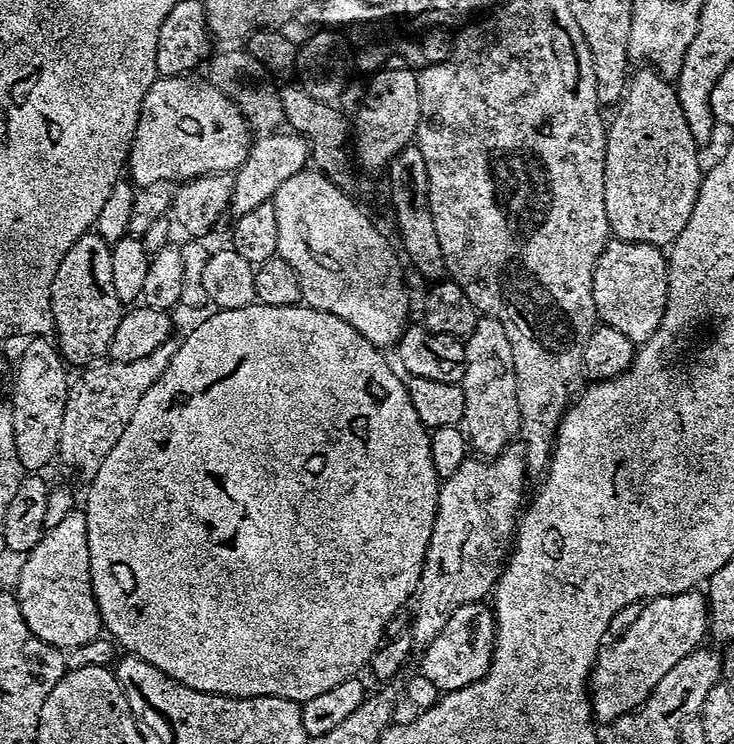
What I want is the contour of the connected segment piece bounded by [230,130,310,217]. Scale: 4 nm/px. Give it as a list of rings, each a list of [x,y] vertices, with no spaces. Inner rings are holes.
[[[277,130],[267,134],[260,134],[253,139],[252,148],[248,157],[242,162],[242,166],[236,169],[234,175],[234,194],[230,212],[233,217],[246,214],[254,210],[254,206],[262,206],[269,203],[276,195],[278,186],[286,182],[286,178],[292,178],[294,174],[305,171],[310,164],[310,149],[308,140],[304,135],[293,130]]]

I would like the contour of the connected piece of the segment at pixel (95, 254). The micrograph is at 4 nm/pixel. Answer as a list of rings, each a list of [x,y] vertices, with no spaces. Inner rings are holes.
[[[95,230],[84,233],[58,266],[54,282],[50,282],[50,306],[54,325],[54,343],[69,365],[88,366],[108,356],[110,338],[118,330],[122,305],[114,290],[114,266],[110,266],[112,250]]]

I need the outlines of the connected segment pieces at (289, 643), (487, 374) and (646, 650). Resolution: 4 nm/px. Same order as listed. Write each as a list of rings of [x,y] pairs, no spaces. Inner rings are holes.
[[[257,302],[257,303],[254,303],[254,304],[251,304],[251,305],[250,305],[250,306],[246,306],[246,307],[245,307],[245,308],[239,308],[239,309],[238,309],[238,310],[226,310],[226,309],[225,309],[225,308],[222,308],[222,309],[219,309],[219,310],[216,310],[216,311],[213,311],[213,313],[214,313],[214,314],[213,314],[213,316],[208,316],[208,317],[206,317],[206,318],[205,318],[205,320],[204,320],[204,321],[202,321],[202,322],[201,322],[201,324],[200,324],[200,325],[198,325],[198,326],[197,326],[197,328],[196,328],[196,329],[194,329],[194,330],[193,330],[193,332],[192,332],[192,333],[190,333],[190,334],[189,334],[189,336],[188,336],[188,337],[186,337],[186,338],[185,338],[185,340],[184,340],[184,341],[183,341],[183,340],[182,340],[182,339],[181,339],[181,340],[180,340],[180,341],[179,341],[179,343],[177,343],[177,346],[176,346],[176,353],[175,353],[175,354],[174,354],[174,358],[170,358],[170,366],[169,366],[169,367],[168,367],[168,368],[167,368],[167,369],[166,369],[166,370],[165,370],[165,372],[163,372],[163,374],[161,374],[161,376],[160,376],[160,377],[159,377],[159,378],[158,378],[158,382],[154,382],[154,386],[150,386],[150,390],[146,390],[146,394],[142,394],[142,402],[138,402],[138,406],[137,406],[137,407],[136,407],[136,409],[135,409],[135,410],[134,410],[134,414],[133,414],[133,415],[132,415],[132,416],[131,416],[131,417],[130,417],[130,422],[126,422],[126,430],[122,430],[122,438],[118,438],[118,442],[114,442],[114,450],[110,450],[110,454],[106,454],[106,459],[104,459],[104,461],[103,461],[103,462],[102,462],[102,466],[98,466],[98,474],[94,474],[94,475],[93,475],[93,476],[91,476],[91,477],[90,477],[90,483],[89,483],[89,484],[92,484],[92,485],[90,485],[90,486],[89,486],[89,488],[88,488],[88,497],[86,497],[86,498],[85,498],[85,500],[84,500],[84,504],[82,504],[82,510],[83,510],[83,511],[84,511],[84,513],[85,513],[85,514],[86,514],[86,530],[87,530],[87,531],[88,531],[88,545],[89,545],[89,546],[90,546],[90,574],[91,574],[91,575],[92,575],[92,589],[93,589],[93,590],[94,590],[94,598],[95,598],[95,599],[96,599],[96,605],[97,605],[97,606],[98,606],[98,610],[99,610],[99,611],[100,611],[100,623],[101,623],[101,625],[102,625],[102,628],[103,628],[103,631],[104,631],[104,632],[105,632],[105,633],[107,633],[107,632],[109,632],[109,634],[110,634],[110,635],[112,635],[112,636],[113,636],[113,638],[114,638],[114,639],[116,639],[116,640],[117,640],[117,642],[118,642],[118,643],[120,643],[120,644],[121,644],[121,646],[122,646],[122,647],[124,647],[124,649],[123,649],[123,651],[124,651],[124,652],[125,652],[125,653],[128,653],[128,654],[131,654],[131,655],[134,655],[134,656],[137,656],[137,657],[138,657],[138,658],[142,658],[142,659],[143,659],[143,660],[145,660],[145,661],[146,661],[146,662],[150,662],[150,666],[158,666],[158,670],[162,670],[162,674],[166,674],[166,675],[167,675],[167,676],[169,676],[169,677],[170,677],[170,678],[174,678],[174,679],[175,679],[175,680],[177,680],[177,681],[178,681],[178,682],[182,682],[182,683],[183,683],[183,684],[185,684],[185,685],[186,685],[186,686],[190,686],[190,687],[191,687],[191,688],[193,688],[193,689],[194,689],[194,690],[202,690],[202,691],[203,691],[203,692],[213,692],[213,693],[214,693],[214,695],[216,695],[216,696],[239,696],[239,697],[242,697],[242,696],[277,696],[277,697],[278,697],[278,698],[286,698],[286,699],[287,699],[287,700],[295,700],[295,701],[297,701],[297,702],[303,702],[303,701],[305,701],[305,700],[308,700],[308,699],[312,699],[312,698],[317,698],[317,696],[319,696],[319,695],[320,695],[320,694],[324,694],[324,693],[325,693],[325,692],[326,692],[326,690],[331,690],[331,689],[333,689],[333,688],[334,688],[334,686],[336,686],[336,685],[337,685],[337,684],[339,684],[339,683],[340,683],[340,682],[346,682],[346,680],[347,680],[347,679],[350,679],[350,678],[352,678],[352,677],[355,677],[355,676],[356,676],[356,675],[357,675],[357,673],[359,673],[359,672],[360,672],[360,671],[358,671],[358,670],[359,670],[359,668],[360,668],[360,667],[362,667],[362,666],[363,666],[363,664],[364,664],[364,667],[365,667],[365,665],[367,665],[367,664],[368,664],[368,663],[369,663],[369,661],[371,661],[371,658],[372,658],[372,655],[373,655],[373,654],[374,654],[374,653],[376,653],[376,650],[377,650],[377,648],[379,648],[379,647],[380,647],[380,645],[381,645],[381,643],[382,643],[382,641],[383,641],[383,640],[384,640],[384,639],[385,639],[385,637],[384,637],[384,627],[385,627],[385,626],[386,626],[386,622],[387,622],[387,621],[389,621],[389,617],[392,617],[392,616],[393,616],[393,613],[394,613],[394,610],[397,610],[397,609],[398,609],[398,608],[399,608],[399,607],[402,607],[402,606],[404,606],[404,605],[407,605],[407,604],[408,604],[408,603],[409,603],[409,601],[411,601],[411,600],[412,600],[412,599],[413,599],[413,596],[414,596],[414,593],[415,593],[415,592],[416,592],[416,591],[417,591],[417,589],[419,589],[419,586],[420,586],[420,575],[421,575],[421,574],[422,574],[422,570],[423,570],[423,569],[424,569],[424,559],[425,559],[425,558],[426,558],[426,550],[427,550],[427,549],[428,549],[428,547],[429,547],[429,546],[430,546],[430,534],[431,534],[431,533],[432,533],[432,531],[433,531],[433,530],[434,530],[434,518],[435,518],[435,517],[436,517],[436,507],[437,507],[437,506],[438,506],[438,494],[439,494],[439,493],[440,493],[440,485],[441,485],[441,483],[442,483],[442,481],[441,481],[441,479],[440,479],[440,477],[439,477],[439,476],[437,476],[437,474],[436,474],[436,471],[435,471],[435,470],[434,470],[434,462],[433,462],[433,461],[432,461],[432,459],[431,459],[431,458],[430,458],[430,432],[429,432],[429,429],[427,429],[427,428],[425,428],[425,426],[424,426],[424,423],[422,423],[422,422],[421,422],[421,421],[420,421],[420,419],[419,419],[419,418],[418,418],[418,414],[417,414],[417,413],[416,413],[416,411],[415,411],[415,410],[414,410],[414,405],[413,405],[413,404],[411,404],[411,403],[410,403],[410,394],[409,394],[409,393],[408,393],[408,385],[407,385],[407,383],[405,383],[405,381],[404,381],[404,380],[403,380],[403,379],[402,379],[402,376],[401,376],[401,373],[400,373],[400,372],[399,372],[399,371],[397,371],[397,369],[396,369],[396,368],[395,368],[395,367],[393,367],[393,368],[394,368],[394,369],[392,369],[392,368],[391,368],[391,366],[390,366],[390,365],[388,365],[388,360],[387,360],[387,358],[386,358],[386,357],[384,357],[384,356],[387,356],[387,355],[385,355],[385,353],[384,353],[384,352],[383,352],[383,351],[381,351],[381,349],[379,349],[379,348],[377,348],[377,347],[376,347],[376,345],[374,345],[374,344],[371,344],[371,342],[369,342],[369,340],[367,340],[367,339],[366,339],[366,338],[362,338],[362,334],[358,334],[358,330],[354,330],[354,326],[350,326],[350,322],[342,322],[342,318],[338,318],[338,317],[337,317],[337,316],[335,316],[335,315],[334,315],[334,314],[330,314],[330,313],[329,313],[329,312],[323,312],[323,311],[322,311],[322,310],[318,310],[318,309],[317,309],[317,308],[310,308],[310,307],[307,307],[307,306],[301,306],[301,305],[300,305],[300,304],[295,304],[295,305],[294,305],[294,306],[270,306],[270,305],[269,305],[269,304],[261,304],[261,303],[259,303],[259,302]]]
[[[485,315],[477,319],[472,335],[464,340],[464,349],[466,374],[462,381],[464,390],[462,428],[470,441],[471,451],[481,457],[491,458],[503,452],[520,431],[514,354],[510,350],[510,338],[506,338],[506,330],[502,330],[502,322],[498,322],[493,316]]]
[[[700,590],[670,594],[669,596],[655,596],[641,607],[641,614],[634,624],[621,636],[615,637],[607,646],[601,647],[600,655],[596,657],[596,664],[592,668],[590,677],[590,699],[595,719],[601,725],[607,726],[622,714],[639,708],[649,694],[662,682],[662,677],[670,671],[677,662],[682,662],[686,654],[701,647],[705,643],[704,635],[710,632],[710,617],[708,601],[705,593]]]

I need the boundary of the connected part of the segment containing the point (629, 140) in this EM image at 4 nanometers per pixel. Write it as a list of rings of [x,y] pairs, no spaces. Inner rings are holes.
[[[644,70],[629,79],[626,91],[615,109],[616,117],[610,120],[606,131],[606,170],[604,193],[606,194],[606,218],[609,233],[617,240],[642,242],[657,246],[670,246],[682,234],[682,226],[690,222],[690,210],[698,198],[702,167],[694,134],[682,114],[676,89],[655,70]]]

